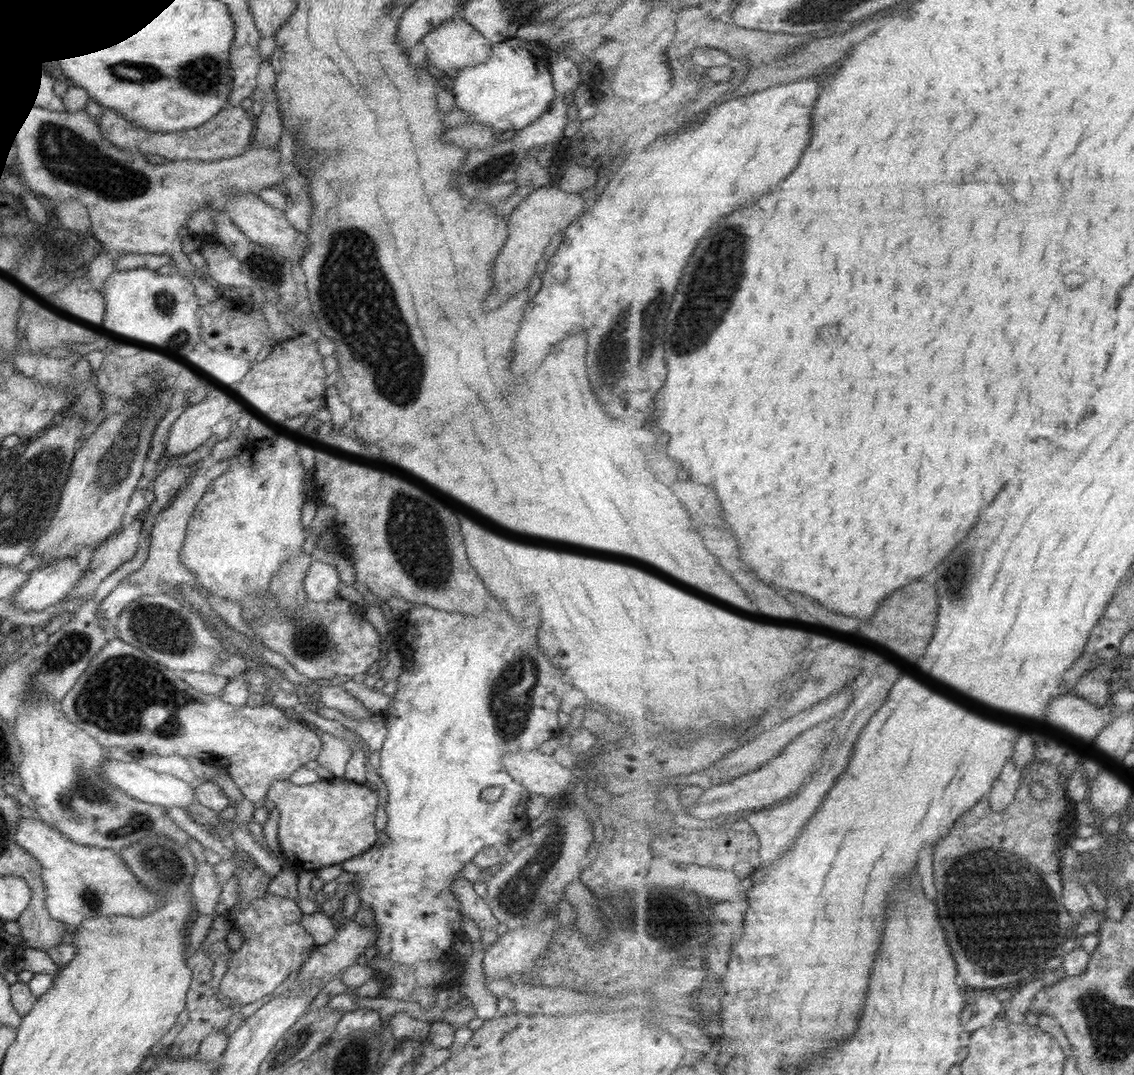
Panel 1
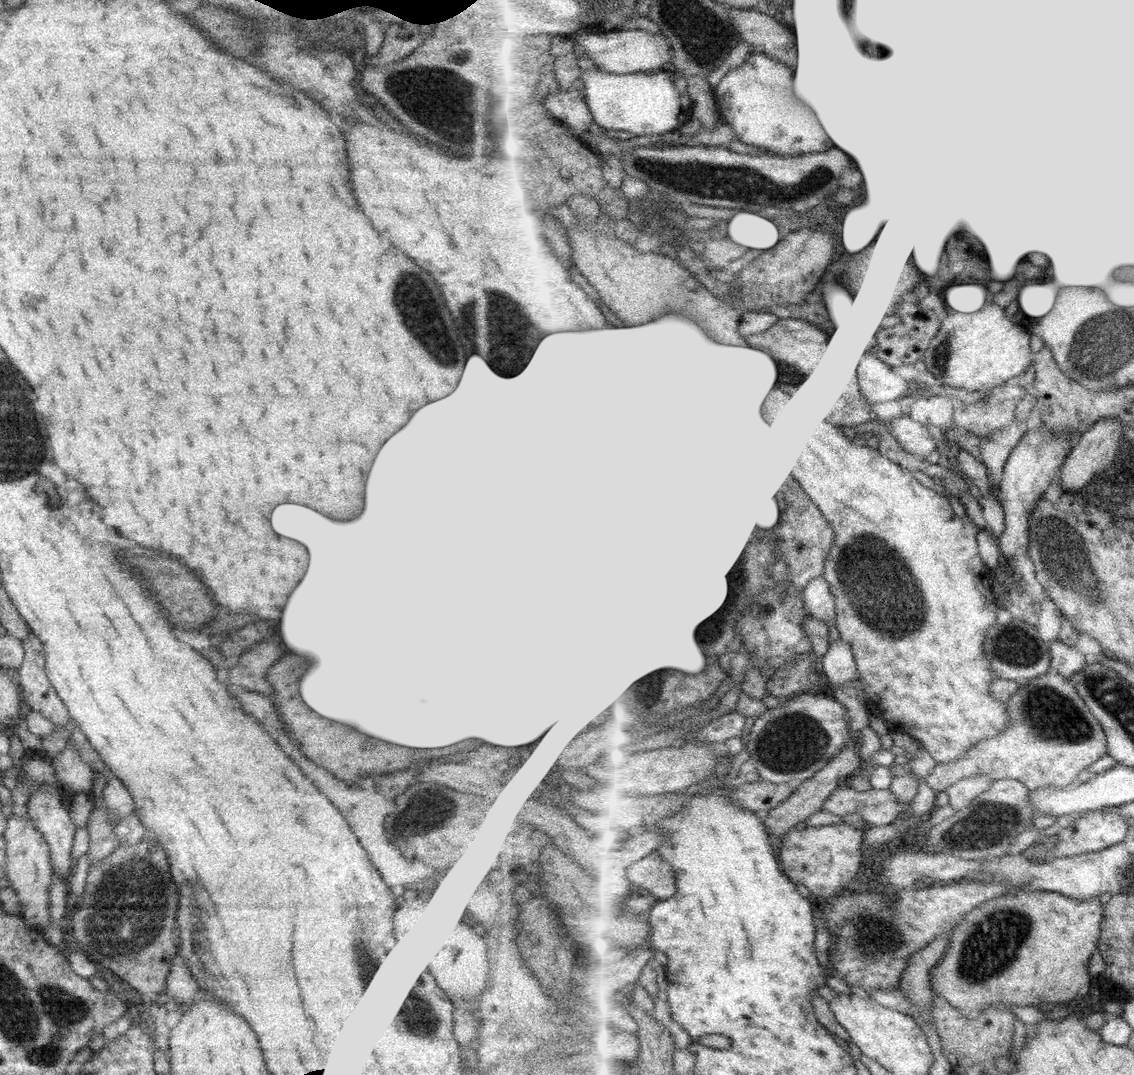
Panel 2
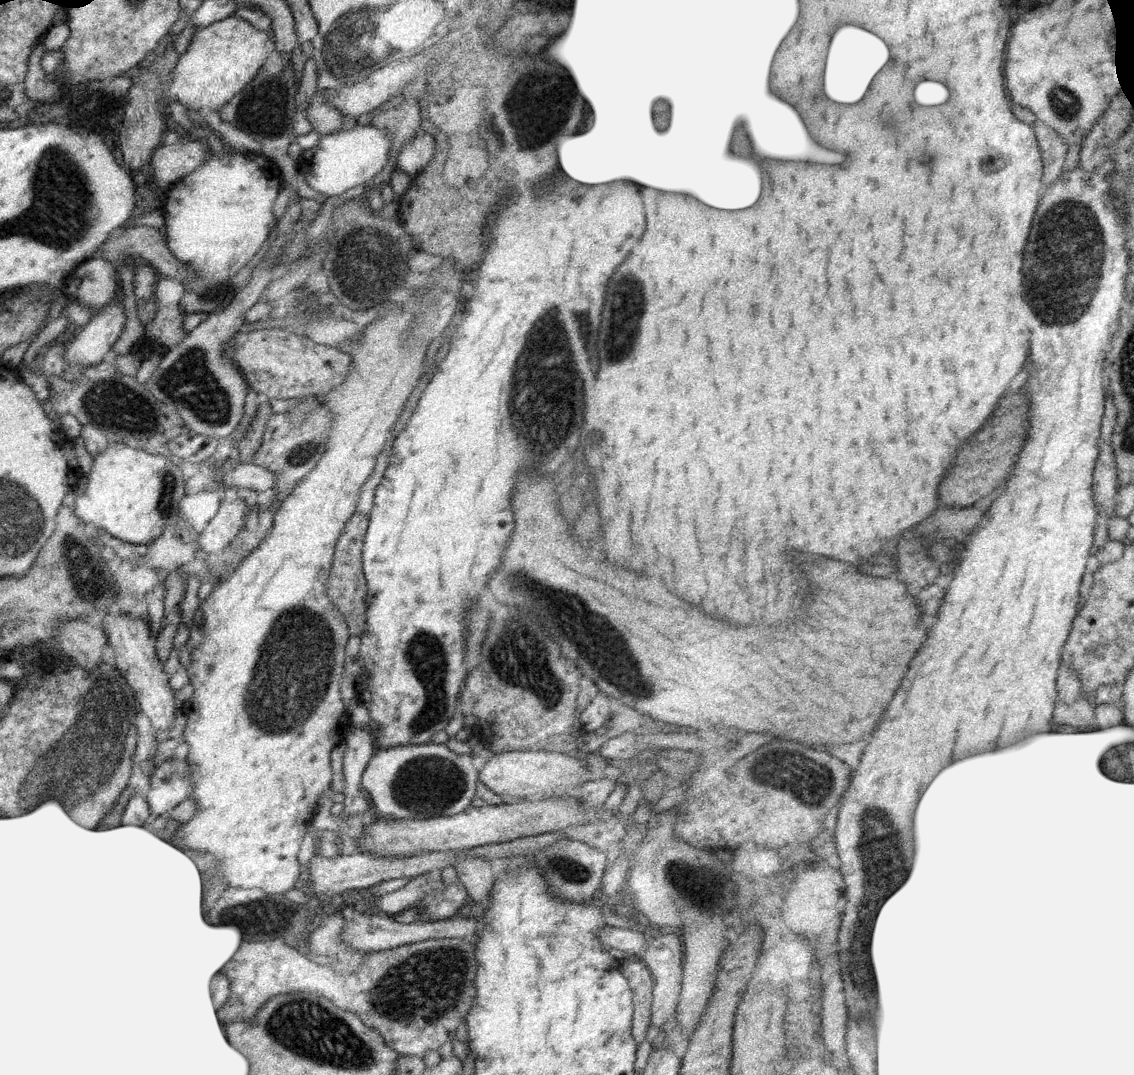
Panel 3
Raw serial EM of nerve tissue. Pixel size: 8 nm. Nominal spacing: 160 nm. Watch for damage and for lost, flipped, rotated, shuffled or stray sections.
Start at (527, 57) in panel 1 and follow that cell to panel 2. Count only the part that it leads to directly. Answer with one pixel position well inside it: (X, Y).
(647, 103)

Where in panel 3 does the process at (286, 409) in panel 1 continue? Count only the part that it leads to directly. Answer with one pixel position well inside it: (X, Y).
(290, 452)

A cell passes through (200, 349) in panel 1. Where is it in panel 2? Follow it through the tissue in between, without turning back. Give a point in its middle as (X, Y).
(877, 383)

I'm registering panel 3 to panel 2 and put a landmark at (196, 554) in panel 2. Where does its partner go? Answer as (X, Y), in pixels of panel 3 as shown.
(920, 450)

